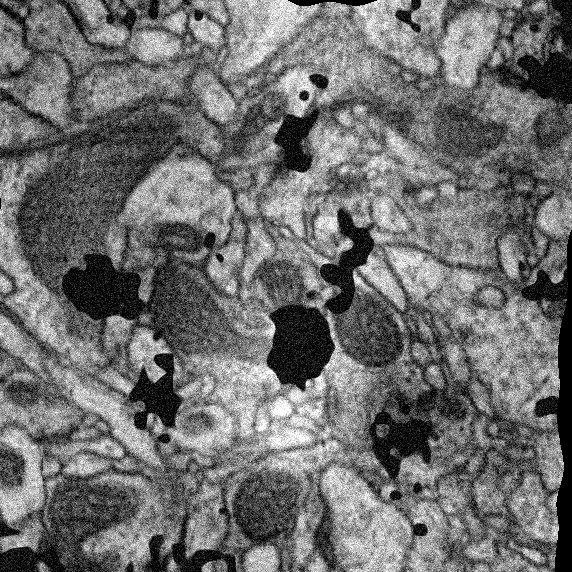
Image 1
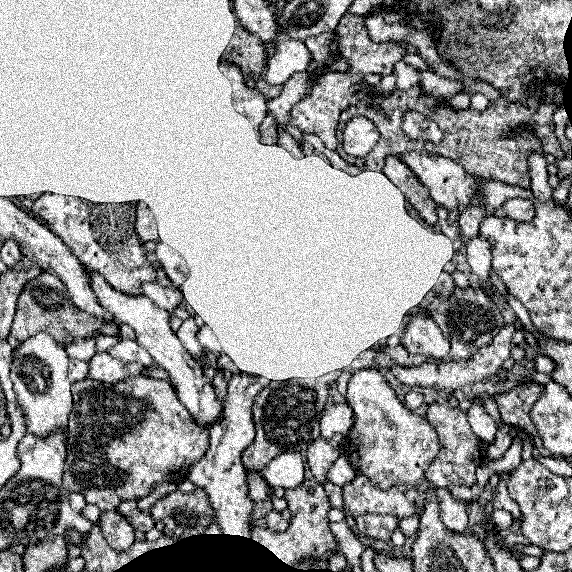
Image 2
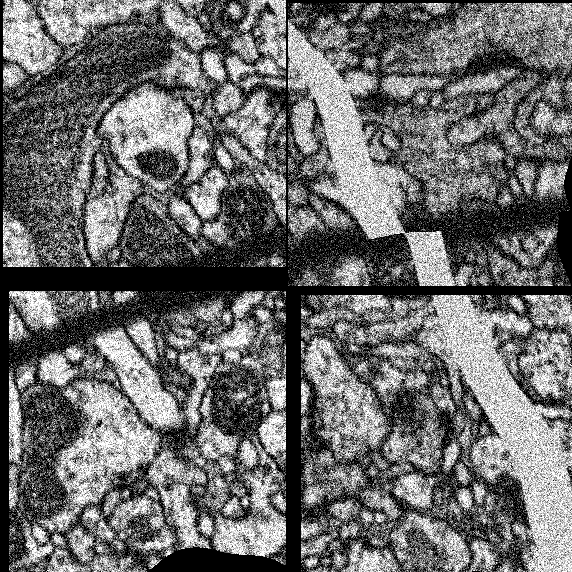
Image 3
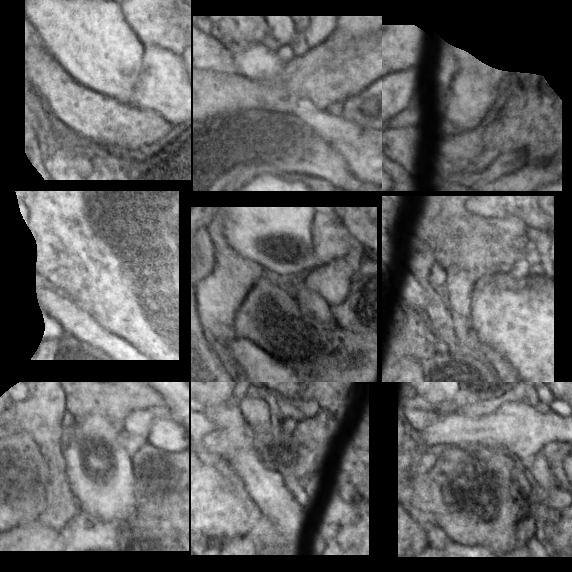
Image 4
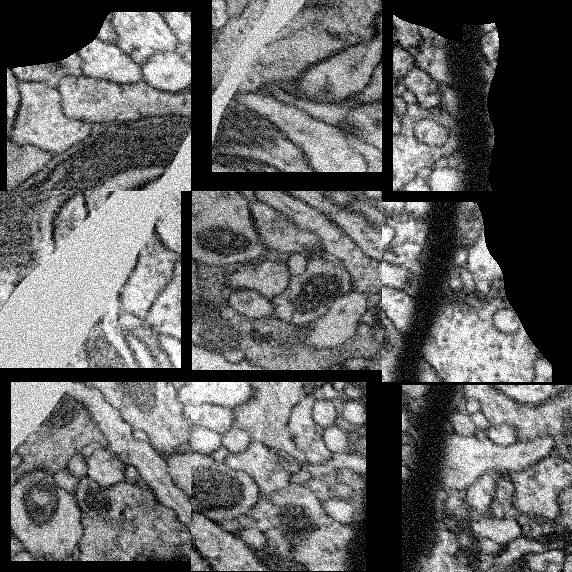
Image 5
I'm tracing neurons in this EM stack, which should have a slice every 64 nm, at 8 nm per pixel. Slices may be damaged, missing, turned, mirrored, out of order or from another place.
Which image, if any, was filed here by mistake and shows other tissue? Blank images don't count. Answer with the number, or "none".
none

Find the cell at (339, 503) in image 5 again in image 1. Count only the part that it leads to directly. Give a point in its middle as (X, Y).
(304, 543)

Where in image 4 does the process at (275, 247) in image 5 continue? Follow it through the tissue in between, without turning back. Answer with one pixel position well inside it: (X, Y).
(331, 239)

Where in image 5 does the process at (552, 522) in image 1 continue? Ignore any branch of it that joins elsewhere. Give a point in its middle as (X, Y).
(536, 489)

